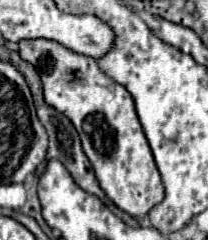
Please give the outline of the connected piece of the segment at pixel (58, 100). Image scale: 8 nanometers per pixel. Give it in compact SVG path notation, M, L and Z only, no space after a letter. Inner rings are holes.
M21 40L19 56L39 72L45 102L73 122L83 152L93 164L95 176L107 198L135 218L147 216L149 210L163 200L165 192L149 142L137 118L133 96L127 88L105 76L93 58L69 52L69 48L55 40Z

